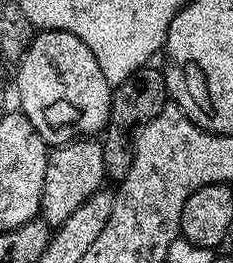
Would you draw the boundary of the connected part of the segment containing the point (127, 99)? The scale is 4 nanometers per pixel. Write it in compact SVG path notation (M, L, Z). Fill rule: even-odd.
M154 64L140 67L136 72L132 72L132 76L128 76L128 80L113 87L110 96L110 115L106 121L104 137L101 139L107 179L114 178L115 183L121 184L124 176L128 176L128 168L132 168L134 159L134 137L144 124L148 124L150 118L154 118L162 111L167 102L165 73L159 67L157 70Z

